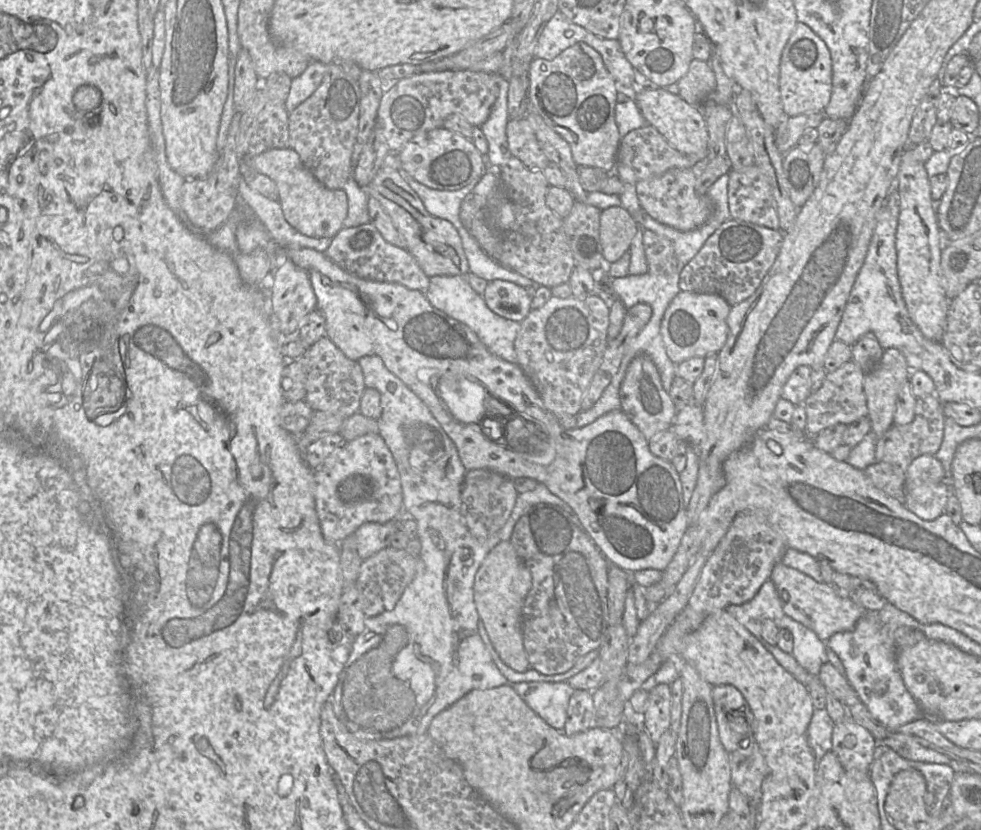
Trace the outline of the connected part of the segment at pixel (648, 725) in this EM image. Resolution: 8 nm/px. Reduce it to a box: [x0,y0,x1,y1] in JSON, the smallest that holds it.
[643,684,670,746]

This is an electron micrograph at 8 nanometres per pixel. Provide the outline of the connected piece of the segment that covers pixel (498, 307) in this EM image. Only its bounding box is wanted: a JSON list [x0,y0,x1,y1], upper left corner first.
[482,280,532,322]

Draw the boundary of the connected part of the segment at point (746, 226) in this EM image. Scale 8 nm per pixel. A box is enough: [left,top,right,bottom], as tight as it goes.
[680,219,784,306]

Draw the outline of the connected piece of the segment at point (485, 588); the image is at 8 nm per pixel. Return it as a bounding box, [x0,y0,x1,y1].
[473,540,531,673]

